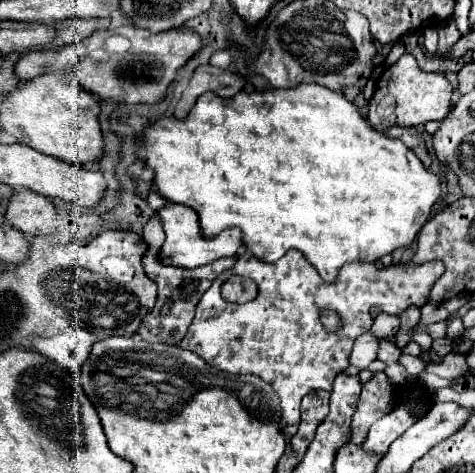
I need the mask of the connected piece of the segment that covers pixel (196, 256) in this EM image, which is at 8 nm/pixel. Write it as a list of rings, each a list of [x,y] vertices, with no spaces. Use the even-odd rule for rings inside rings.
[[[166,203],[162,209],[158,209],[158,217],[160,217],[164,233],[166,233],[166,241],[160,249],[160,261],[164,261],[164,265],[174,265],[174,267],[184,267],[184,269],[202,267],[220,257],[236,255],[238,249],[242,249],[242,235],[238,229],[228,229],[214,239],[202,239],[202,235],[198,231],[198,215],[194,209],[190,209],[186,205]]]

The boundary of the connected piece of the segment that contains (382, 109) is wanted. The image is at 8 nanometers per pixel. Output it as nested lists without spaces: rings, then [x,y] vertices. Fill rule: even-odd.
[[[404,53],[392,67],[384,69],[382,77],[376,83],[376,91],[370,99],[368,121],[374,129],[384,131],[392,125],[400,127],[418,127],[428,121],[440,121],[448,115],[452,103],[452,85],[442,73],[426,73],[418,67],[416,59]]]

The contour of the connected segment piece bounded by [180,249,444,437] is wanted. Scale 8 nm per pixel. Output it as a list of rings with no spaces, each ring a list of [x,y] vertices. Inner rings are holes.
[[[290,249],[276,263],[264,263],[246,251],[230,271],[216,277],[212,287],[198,301],[194,321],[180,347],[194,351],[222,371],[258,375],[268,381],[280,397],[280,429],[286,437],[292,437],[288,433],[296,433],[300,423],[300,399],[314,389],[332,389],[334,377],[348,367],[354,339],[372,327],[370,309],[380,307],[384,313],[398,315],[410,305],[422,307],[430,287],[442,273],[444,265],[440,261],[424,265],[402,263],[382,269],[374,263],[348,263],[340,269],[336,281],[326,283],[296,249]],[[232,275],[254,279],[258,297],[242,305],[226,301],[220,289]],[[324,309],[332,309],[340,317],[342,327],[338,331],[330,333],[324,329]]]

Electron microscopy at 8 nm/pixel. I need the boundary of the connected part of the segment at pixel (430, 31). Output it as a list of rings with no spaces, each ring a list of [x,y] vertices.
[[[428,27],[422,31],[424,33],[424,49],[434,55],[436,53],[436,29],[434,27]]]

